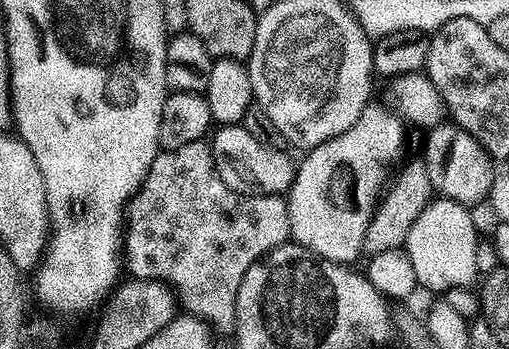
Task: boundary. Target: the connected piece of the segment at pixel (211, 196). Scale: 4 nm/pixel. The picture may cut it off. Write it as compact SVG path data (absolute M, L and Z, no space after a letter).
M202 139L195 143L186 143L184 147L178 149L161 149L157 158L151 163L143 183L139 187L135 196L130 199L125 207L125 220L123 222L123 265L129 268L128 276L138 281L157 281L166 285L173 291L180 308L190 317L197 317L206 325L225 333L234 328L237 323L235 301L239 295L239 285L243 283L243 275L257 261L261 260L266 253L272 249L278 249L280 245L286 244L290 240L289 235L289 202L281 195L255 195L249 196L247 193L237 193L223 179L219 179L219 171L213 162L213 150L208 140Z

